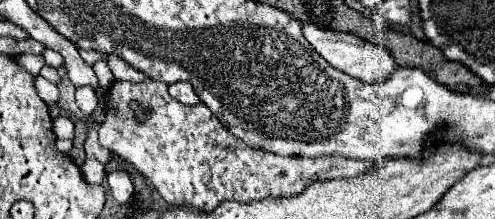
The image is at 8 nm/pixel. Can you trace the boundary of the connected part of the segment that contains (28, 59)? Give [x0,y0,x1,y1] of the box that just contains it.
[18,55,44,75]

